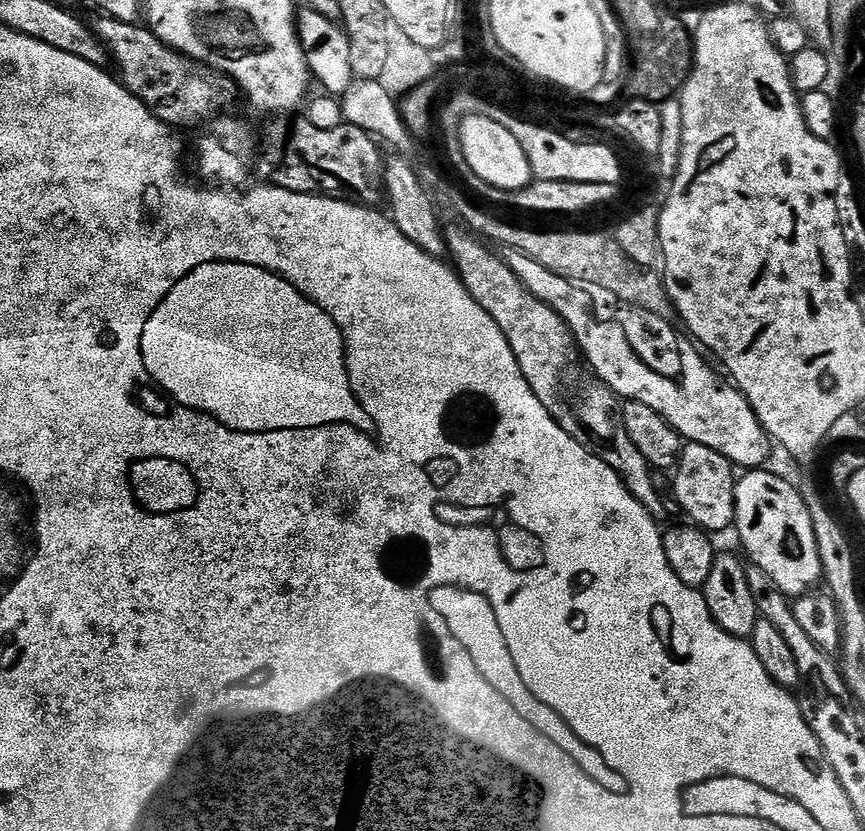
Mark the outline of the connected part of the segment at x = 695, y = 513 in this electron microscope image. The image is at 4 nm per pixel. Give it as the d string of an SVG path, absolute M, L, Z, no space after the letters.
M685 443L680 449L680 459L674 469L676 481L672 484L671 495L682 506L684 516L697 528L709 534L724 532L736 523L735 486L738 472L734 465L718 454L718 450L710 450L710 446Z

